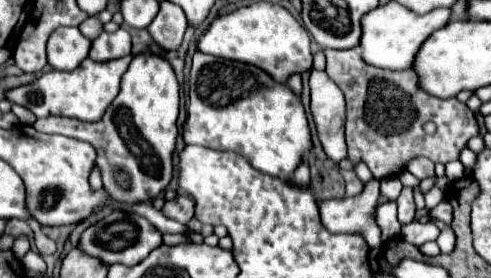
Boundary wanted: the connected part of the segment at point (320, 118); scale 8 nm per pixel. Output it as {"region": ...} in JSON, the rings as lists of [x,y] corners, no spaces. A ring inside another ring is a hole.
{"region":[[[312,70],[310,74],[310,110],[326,156],[334,164],[340,164],[348,158],[344,140],[344,94],[324,72],[318,70]]]}

